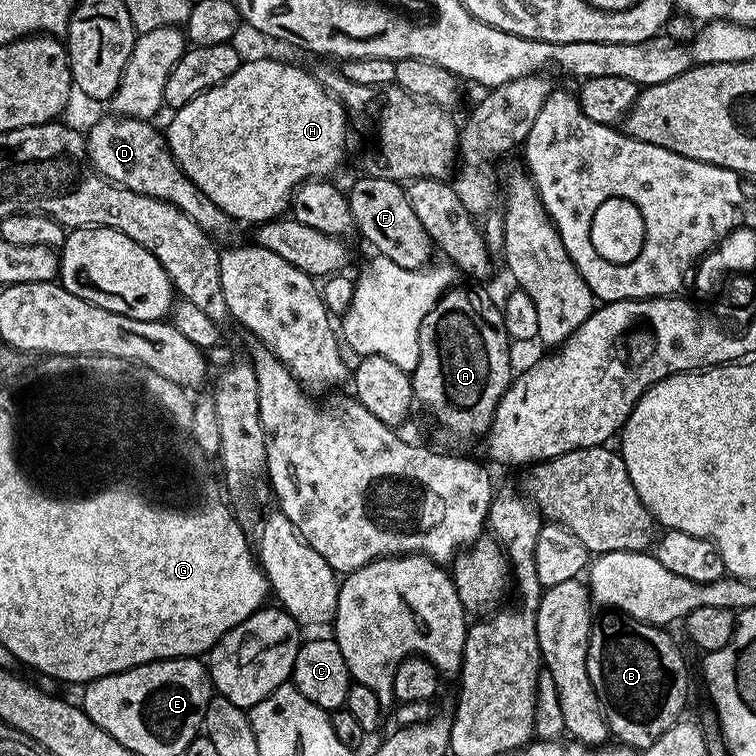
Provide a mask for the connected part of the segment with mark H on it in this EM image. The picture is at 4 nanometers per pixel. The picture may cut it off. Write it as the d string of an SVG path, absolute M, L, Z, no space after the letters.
M245 59L240 68L234 70L234 74L230 74L230 78L223 80L218 86L199 92L190 102L186 102L186 106L175 109L171 115L172 121L169 122L168 128L166 127L166 139L168 149L171 150L172 156L176 160L176 165L188 175L190 182L194 182L194 186L198 186L198 190L202 190L202 194L206 194L206 198L210 198L210 202L214 202L214 206L218 206L223 212L230 214L237 222L245 220L249 226L277 219L283 213L280 211L283 208L285 211L289 207L292 193L304 181L331 177L333 175L331 172L343 162L344 147L348 144L350 116L344 105L320 85L319 80L311 71L307 72L306 69L299 68L296 64L283 64L280 60Z

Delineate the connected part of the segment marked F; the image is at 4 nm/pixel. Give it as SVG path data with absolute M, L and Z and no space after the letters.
M367 174L361 176L346 194L355 229L377 255L389 258L406 269L425 267L434 254L434 244L412 210L405 187L399 181Z

